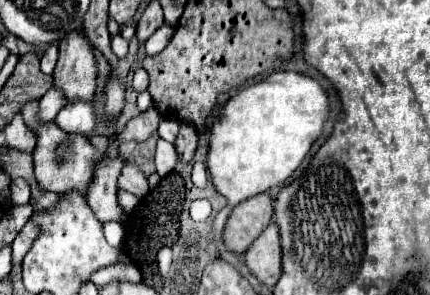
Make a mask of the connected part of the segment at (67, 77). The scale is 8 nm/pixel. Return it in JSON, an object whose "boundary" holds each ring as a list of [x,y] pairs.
{"boundary":[[[70,33],[60,41],[58,63],[52,73],[54,87],[60,89],[68,103],[92,101],[96,93],[96,59],[86,35]]]}

